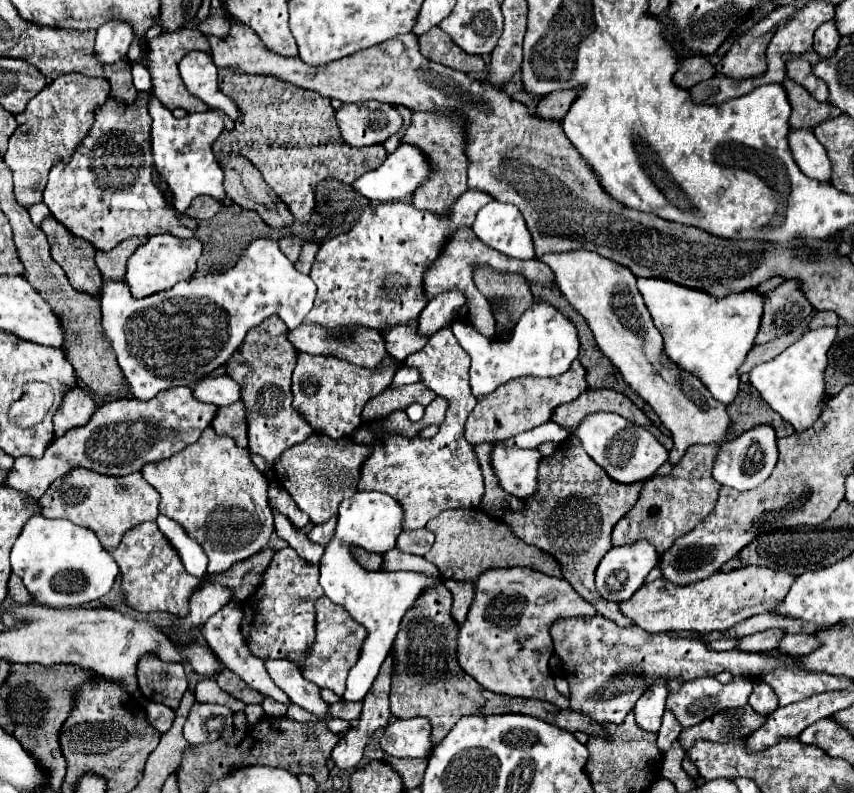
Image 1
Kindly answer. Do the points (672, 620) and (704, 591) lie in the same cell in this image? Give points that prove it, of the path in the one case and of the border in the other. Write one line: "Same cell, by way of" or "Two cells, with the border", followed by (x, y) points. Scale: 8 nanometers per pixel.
Same cell, by way of (686, 613)

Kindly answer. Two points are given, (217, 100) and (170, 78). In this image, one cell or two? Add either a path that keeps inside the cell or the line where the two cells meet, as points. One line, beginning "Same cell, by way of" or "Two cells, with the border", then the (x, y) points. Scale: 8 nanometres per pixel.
Two cells, with the border (209, 52), (193, 50), (186, 53), (179, 62), (178, 69), (186, 89), (194, 97), (201, 99), (206, 105), (209, 105), (211, 110)

